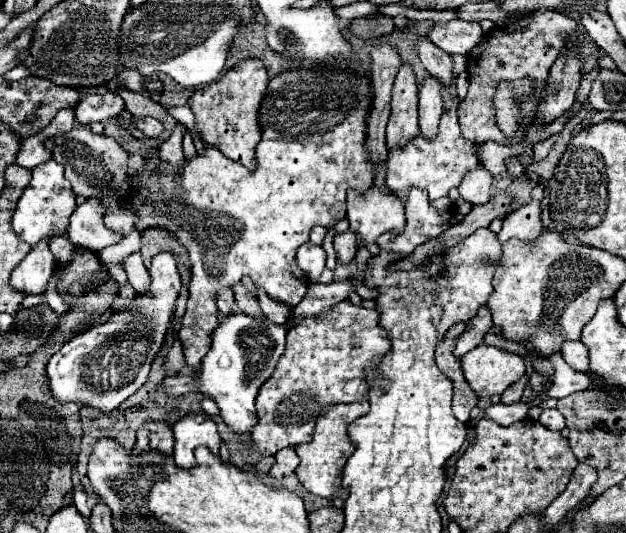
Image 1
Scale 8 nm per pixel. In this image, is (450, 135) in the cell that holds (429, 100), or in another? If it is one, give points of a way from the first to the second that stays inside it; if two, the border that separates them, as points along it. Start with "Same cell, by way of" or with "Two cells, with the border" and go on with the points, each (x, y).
Two cells, with the border (419, 132), (421, 132), (424, 136), (434, 137), (437, 134), (440, 118), (445, 109)

